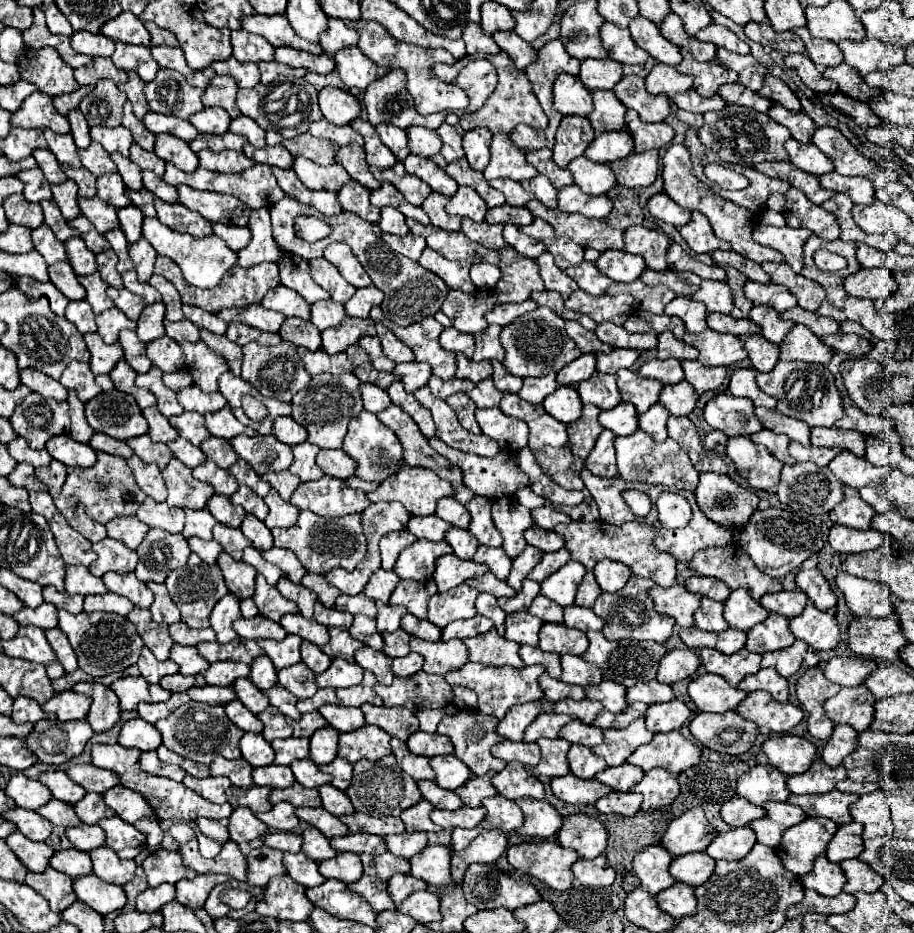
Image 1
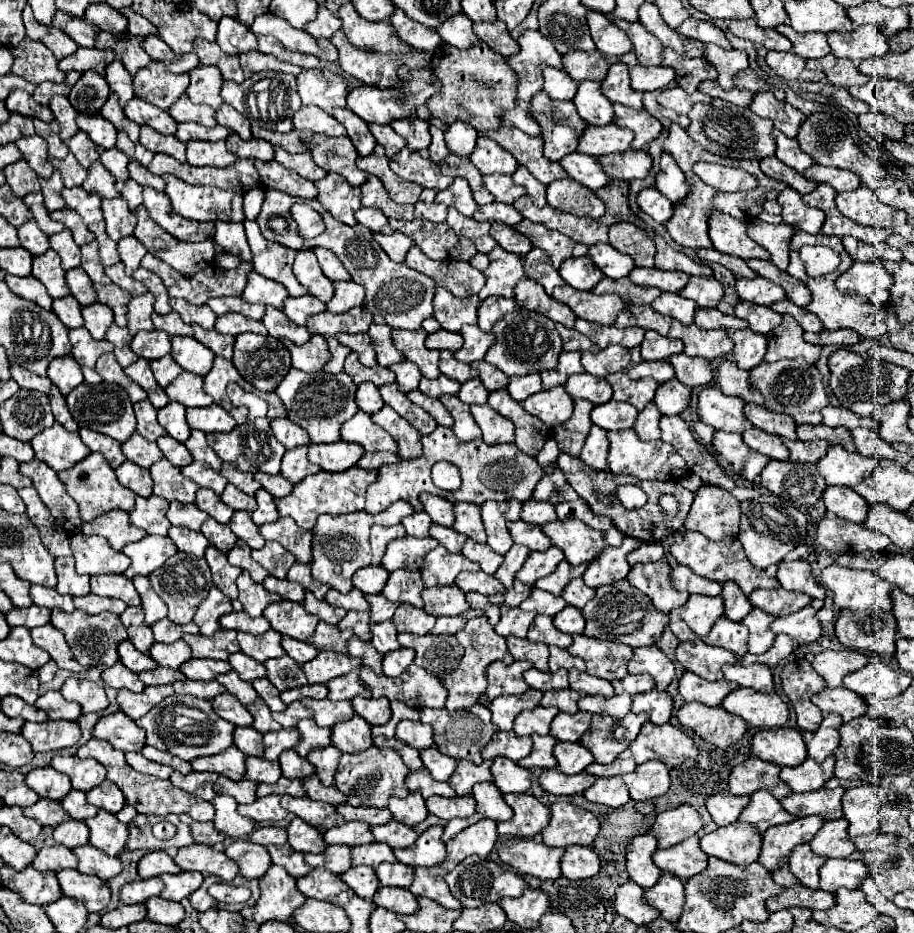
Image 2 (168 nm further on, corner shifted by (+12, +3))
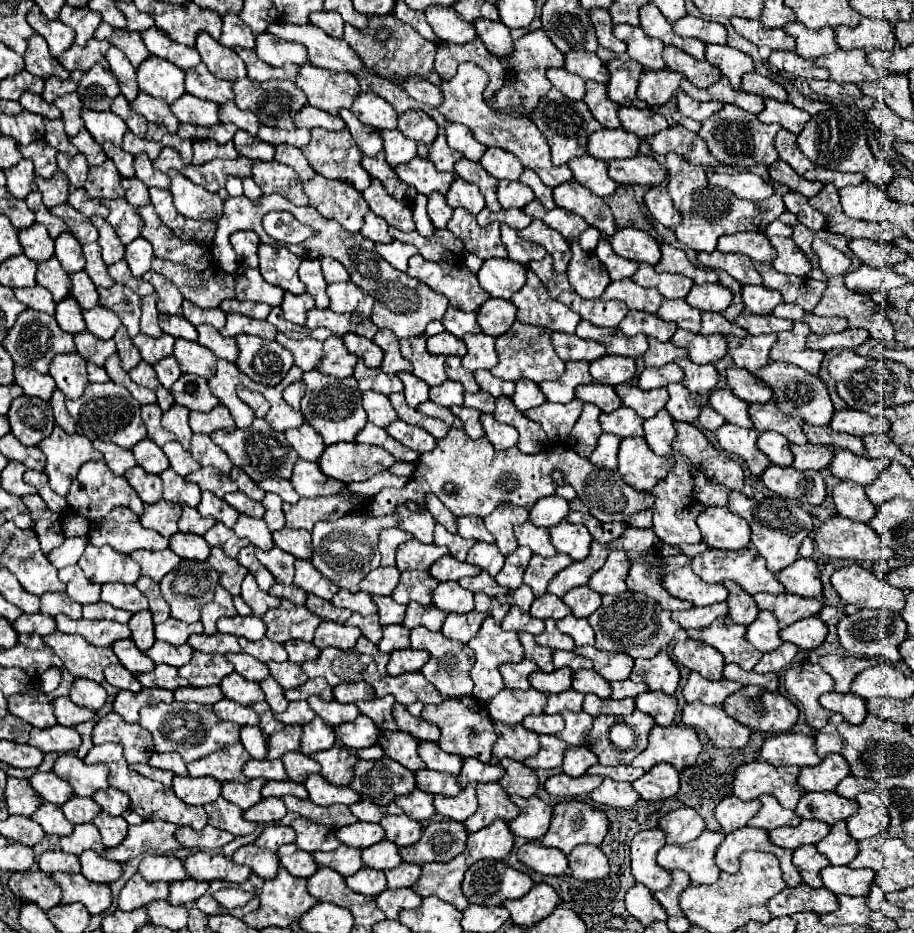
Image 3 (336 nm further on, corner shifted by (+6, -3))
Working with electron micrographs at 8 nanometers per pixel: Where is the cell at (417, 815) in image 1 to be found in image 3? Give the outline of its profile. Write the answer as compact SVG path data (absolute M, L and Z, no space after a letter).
M415 789L413 793L409 793L409 797L397 797L395 803L415 821L429 821L435 815L435 807L433 807L433 795Z

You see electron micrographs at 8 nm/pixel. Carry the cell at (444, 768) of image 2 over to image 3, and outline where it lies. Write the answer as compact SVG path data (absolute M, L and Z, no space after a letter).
M419 741L419 757L425 761L427 769L445 771L445 773L453 773L453 775L459 775L461 763L463 763L461 757L441 751L439 745L433 741Z

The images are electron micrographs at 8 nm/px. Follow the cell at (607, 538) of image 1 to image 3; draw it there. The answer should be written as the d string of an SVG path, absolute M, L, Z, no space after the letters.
M567 521L557 523L549 529L551 543L559 553L567 553L573 561L583 561L589 555L591 545L591 533L585 525L573 525Z

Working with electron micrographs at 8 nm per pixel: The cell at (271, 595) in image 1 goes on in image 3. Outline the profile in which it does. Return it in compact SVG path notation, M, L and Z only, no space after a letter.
M247 573L247 577L243 579L241 597L243 597L243 601L253 609L253 615L257 615L257 617L261 617L267 609L277 607L277 605L281 603L281 599L265 593L265 591L261 591L261 589L257 587L255 577L253 577L251 573Z

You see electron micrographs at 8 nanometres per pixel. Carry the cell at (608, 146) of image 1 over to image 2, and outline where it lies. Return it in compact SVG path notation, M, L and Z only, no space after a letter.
M615 123L603 127L587 127L587 131L579 139L579 151L593 157L601 157L615 151L627 151L631 141L631 131L621 129Z

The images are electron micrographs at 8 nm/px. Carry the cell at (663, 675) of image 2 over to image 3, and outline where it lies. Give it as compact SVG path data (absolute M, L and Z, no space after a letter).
M659 651L653 659L637 659L631 671L631 679L643 681L653 691L663 691L673 695L679 685L679 669L667 655L667 651Z

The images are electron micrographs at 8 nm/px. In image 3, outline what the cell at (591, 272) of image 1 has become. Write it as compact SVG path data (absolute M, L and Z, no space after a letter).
M571 241L571 263L567 269L569 281L573 289L585 299L599 299L605 287L611 283L609 273L597 255L591 251L583 251L577 241Z

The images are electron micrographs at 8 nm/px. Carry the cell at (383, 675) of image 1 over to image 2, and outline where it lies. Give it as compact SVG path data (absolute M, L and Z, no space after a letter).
M353 635L353 637L349 639L347 649L349 649L347 653L349 653L351 657L359 657L359 659L361 659L361 665L365 665L365 667L373 669L377 675L379 675L379 673L383 673L383 671L381 671L383 655L379 655L371 643L361 641L361 639L357 639L357 637Z

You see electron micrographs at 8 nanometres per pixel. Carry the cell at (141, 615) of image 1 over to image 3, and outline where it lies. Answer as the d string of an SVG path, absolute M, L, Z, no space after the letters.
M139 611L131 617L129 621L129 629L131 629L131 639L135 641L135 645L141 651L147 651L153 643L155 643L155 635L153 635L153 621L151 621L151 613L149 611Z

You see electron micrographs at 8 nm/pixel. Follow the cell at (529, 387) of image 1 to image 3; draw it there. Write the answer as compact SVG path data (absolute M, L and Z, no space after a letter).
M519 379L515 383L515 395L513 395L513 403L519 411L527 411L531 407L539 407L541 403L545 403L545 397L539 389L539 385L535 381L529 379Z

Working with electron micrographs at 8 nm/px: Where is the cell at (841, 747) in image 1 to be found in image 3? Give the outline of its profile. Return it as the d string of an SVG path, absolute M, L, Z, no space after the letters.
M833 713L827 721L827 725L815 735L815 745L817 745L817 755L823 759L827 753L841 753L843 749L843 739L837 733L837 725L843 721L839 713Z

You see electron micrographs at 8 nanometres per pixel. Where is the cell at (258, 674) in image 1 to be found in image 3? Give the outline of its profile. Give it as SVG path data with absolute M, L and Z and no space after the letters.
M229 653L227 661L235 667L235 671L243 677L247 677L247 681L261 681L269 675L269 669L265 663L257 661L255 657L249 657L245 653Z

